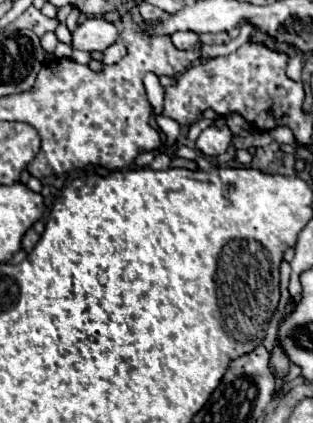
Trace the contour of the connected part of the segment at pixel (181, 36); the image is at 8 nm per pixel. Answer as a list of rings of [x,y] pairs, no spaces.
[[[177,31],[171,35],[171,41],[177,49],[191,49],[199,41],[199,37],[197,33],[191,33],[191,31]]]

